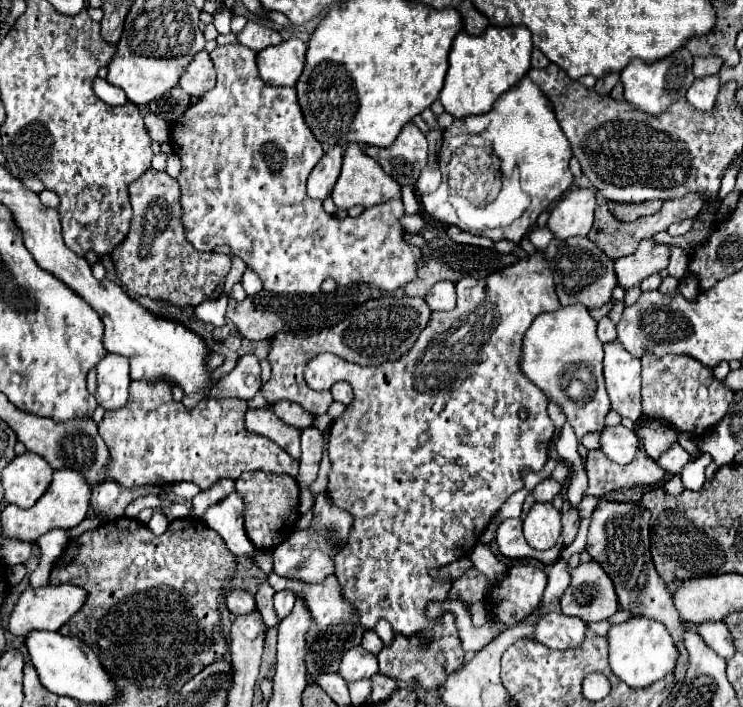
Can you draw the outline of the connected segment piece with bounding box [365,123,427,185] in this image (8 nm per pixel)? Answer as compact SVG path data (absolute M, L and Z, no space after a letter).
M407 123L391 147L379 149L379 147L367 145L367 147L365 147L365 153L367 153L369 157L377 159L377 161L383 165L383 169L385 169L399 185L415 185L417 179L419 179L421 169L427 165L427 139L425 139L425 135L417 129L415 123Z

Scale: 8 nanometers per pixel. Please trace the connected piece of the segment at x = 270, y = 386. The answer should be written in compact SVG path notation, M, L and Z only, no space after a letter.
M385 295L379 299L371 299L357 309L351 311L343 321L339 321L333 327L327 327L315 335L309 337L293 337L289 333L277 333L271 343L269 351L269 363L273 367L273 375L267 383L261 387L261 395L269 401L295 401L299 403L309 415L317 417L327 413L329 405L333 403L330 390L316 391L305 385L305 365L317 357L319 353L333 353L345 361L357 363L357 365L381 365L385 361L399 359L405 355L417 341L419 333L429 323L431 309L425 305L421 297L395 297Z

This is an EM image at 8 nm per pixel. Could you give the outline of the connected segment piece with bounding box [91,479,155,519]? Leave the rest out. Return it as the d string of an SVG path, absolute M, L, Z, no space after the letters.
M105 481L97 487L93 487L93 499L91 507L95 513L105 513L107 519L117 519L123 515L123 509L127 503L135 501L141 495L155 493L153 487L137 487L137 489L125 489L123 485L117 485L117 481Z

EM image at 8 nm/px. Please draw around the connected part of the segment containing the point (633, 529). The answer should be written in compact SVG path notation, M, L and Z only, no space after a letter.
M601 499L589 525L587 553L595 561L599 561L601 567L607 571L607 575L613 579L621 609L661 621L669 629L675 643L679 643L683 639L683 623L673 605L673 597L667 591L665 581L661 581L659 573L655 571L651 559L649 519L651 513L639 503L615 503Z

